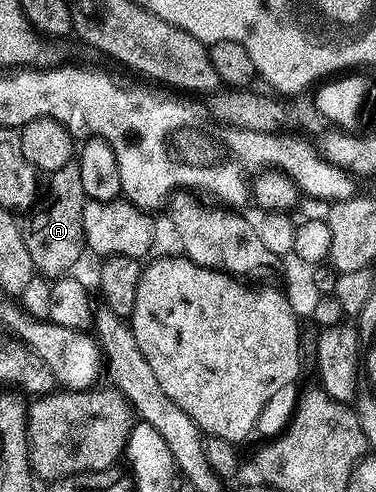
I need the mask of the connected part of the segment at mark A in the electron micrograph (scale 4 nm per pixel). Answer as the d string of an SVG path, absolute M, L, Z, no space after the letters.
M79 161L67 162L62 168L47 175L48 191L35 203L32 219L24 230L24 243L30 252L35 273L49 280L67 275L76 266L76 261L86 254L82 212L86 201L82 192L82 172Z

